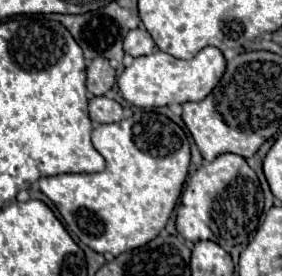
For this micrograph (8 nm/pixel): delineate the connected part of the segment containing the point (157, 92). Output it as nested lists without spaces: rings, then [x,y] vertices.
[[[205,47],[189,61],[175,59],[173,55],[167,55],[163,51],[155,51],[151,55],[137,57],[133,65],[121,73],[117,85],[121,95],[135,107],[163,107],[171,103],[203,101],[219,83],[223,71],[225,71],[225,57],[217,47]]]

